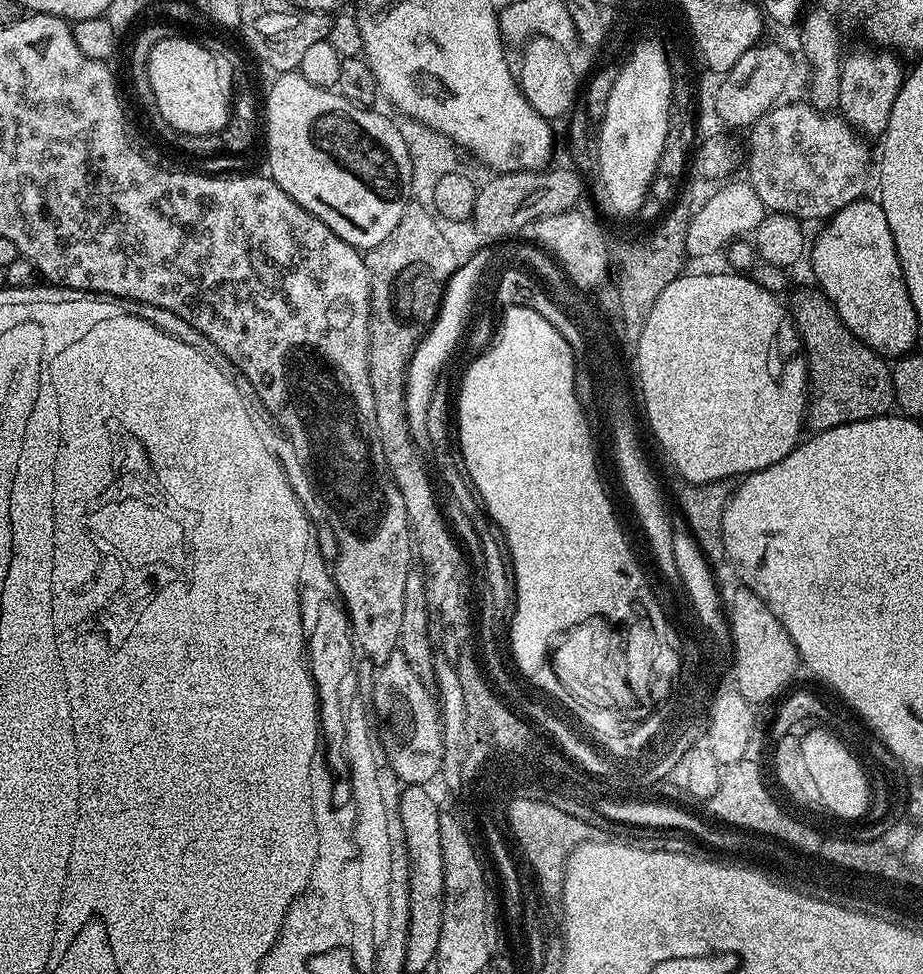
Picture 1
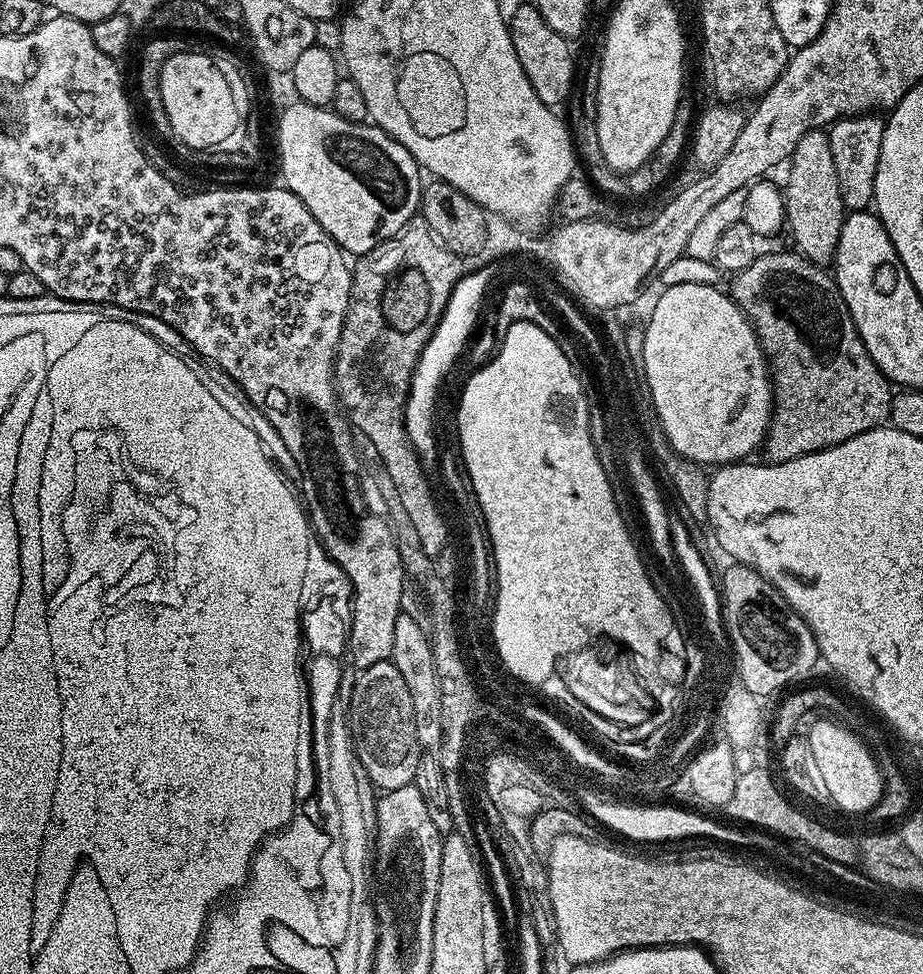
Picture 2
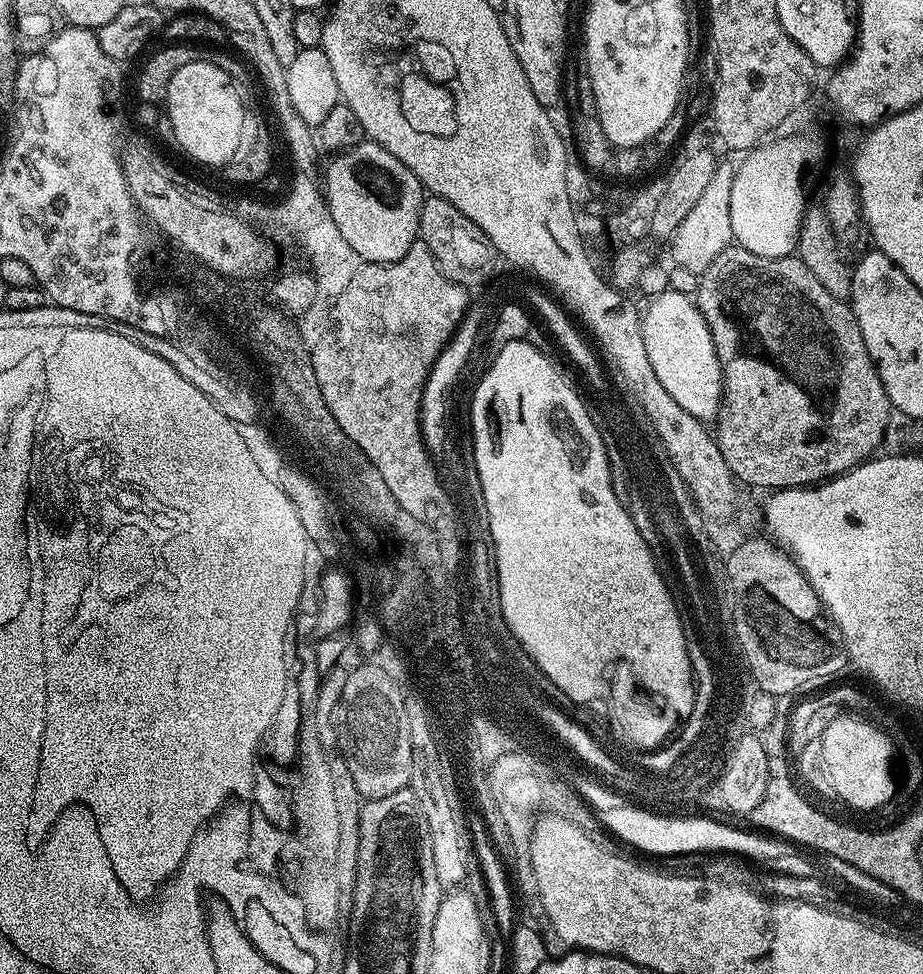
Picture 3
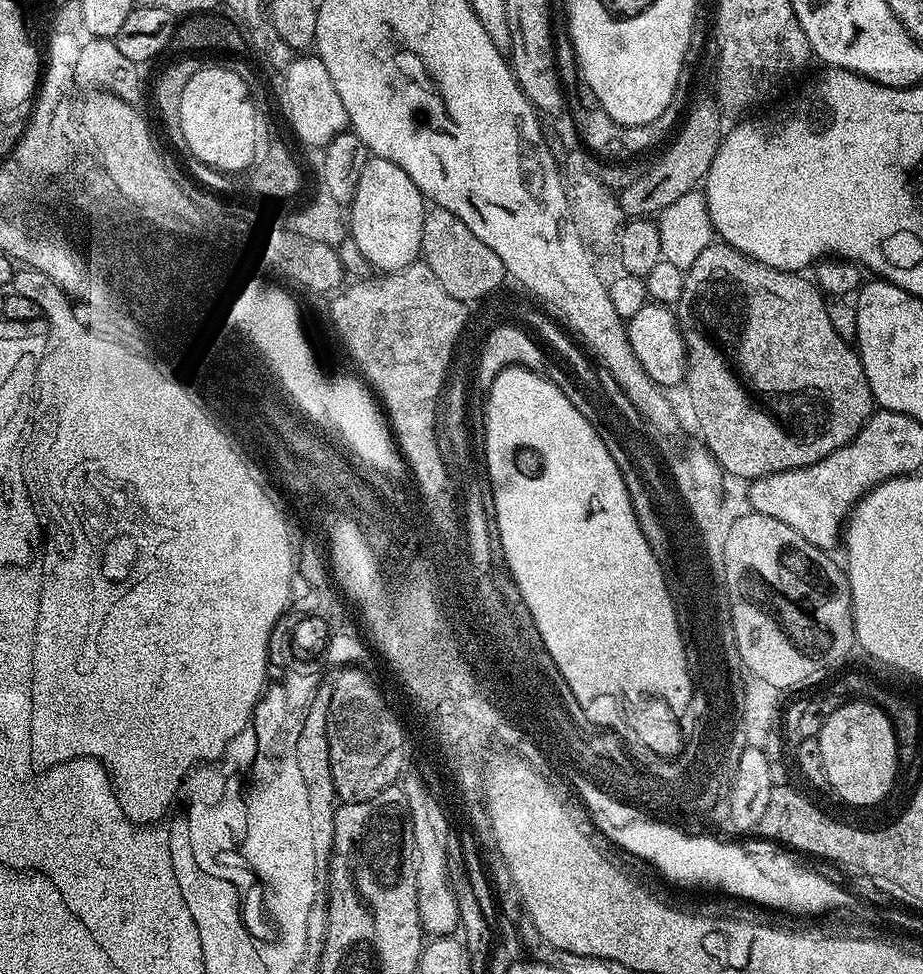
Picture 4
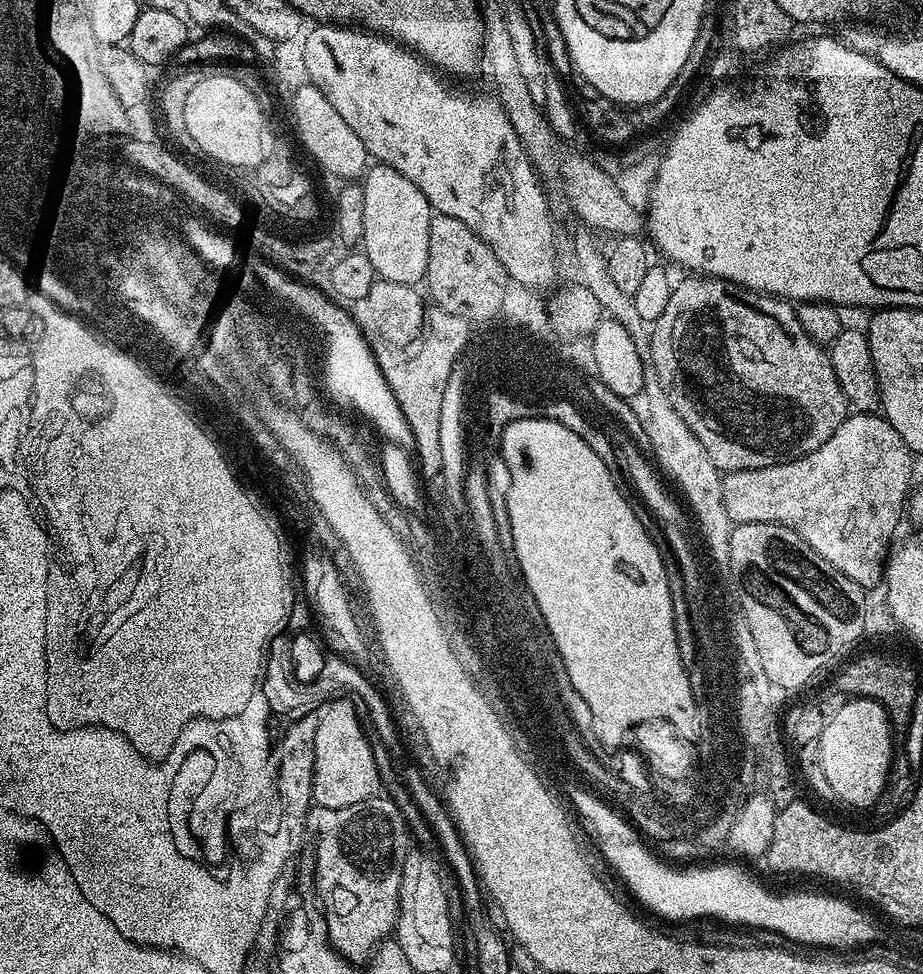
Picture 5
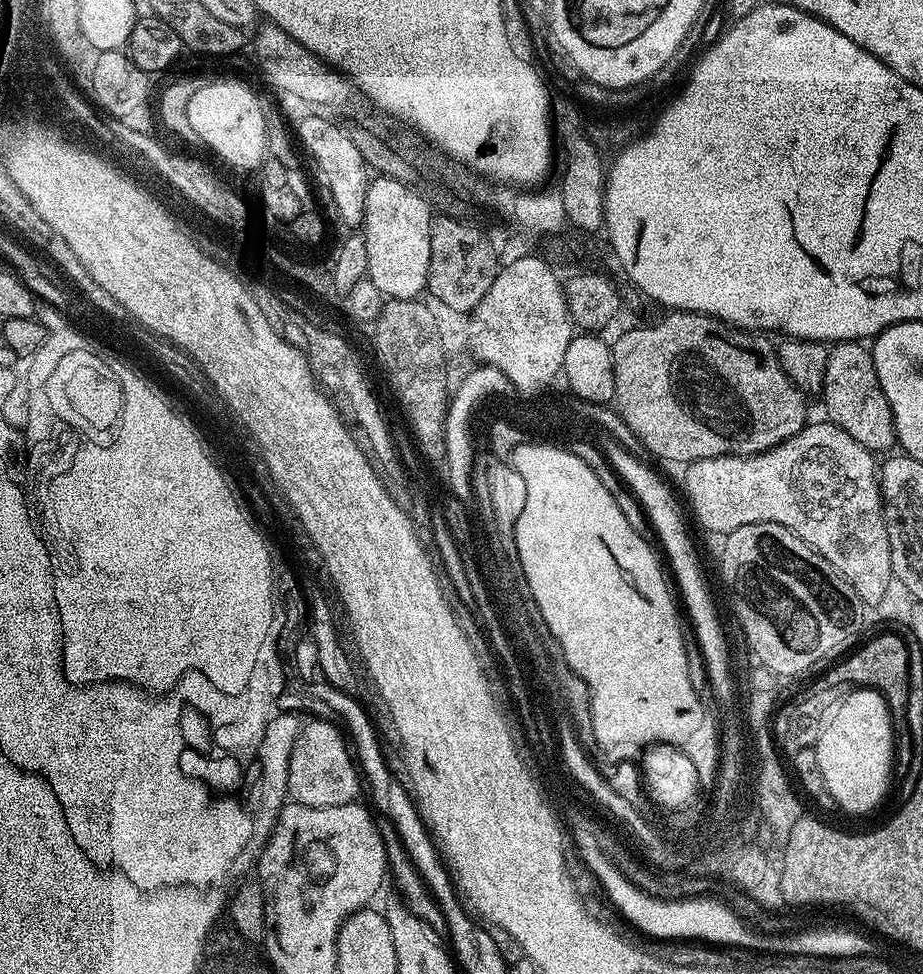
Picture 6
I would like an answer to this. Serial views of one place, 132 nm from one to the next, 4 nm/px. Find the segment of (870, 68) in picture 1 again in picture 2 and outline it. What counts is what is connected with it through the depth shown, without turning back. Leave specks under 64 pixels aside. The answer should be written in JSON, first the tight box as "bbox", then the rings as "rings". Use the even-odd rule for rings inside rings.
{"bbox":[827,114,885,210],"rings":[[[861,114],[846,116],[827,129],[830,154],[834,157],[834,171],[838,173],[840,197],[845,209],[864,210],[873,203],[874,178],[878,174],[878,154],[885,123],[883,115]]]}

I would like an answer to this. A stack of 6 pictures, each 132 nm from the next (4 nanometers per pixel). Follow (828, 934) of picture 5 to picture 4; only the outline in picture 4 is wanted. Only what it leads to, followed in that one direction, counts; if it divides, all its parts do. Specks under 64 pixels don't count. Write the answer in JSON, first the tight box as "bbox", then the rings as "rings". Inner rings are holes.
{"bbox":[612,818,849,916],"rings":[[[654,818],[650,824],[632,824],[632,828],[622,828],[621,832],[616,832],[612,844],[622,842],[621,853],[629,853],[653,864],[672,884],[693,884],[696,888],[704,886],[708,890],[726,888],[729,897],[737,896],[740,900],[749,900],[764,908],[777,908],[780,912],[812,916],[831,908],[839,910],[849,903],[846,889],[827,880],[822,873],[799,864],[791,851],[775,843],[763,838],[748,838],[744,840],[745,844],[731,844],[731,839],[715,840],[714,837],[712,834],[693,834],[680,826],[676,830],[663,828]]]}

